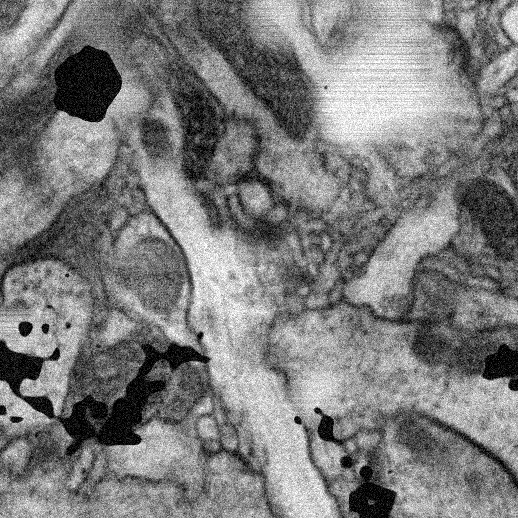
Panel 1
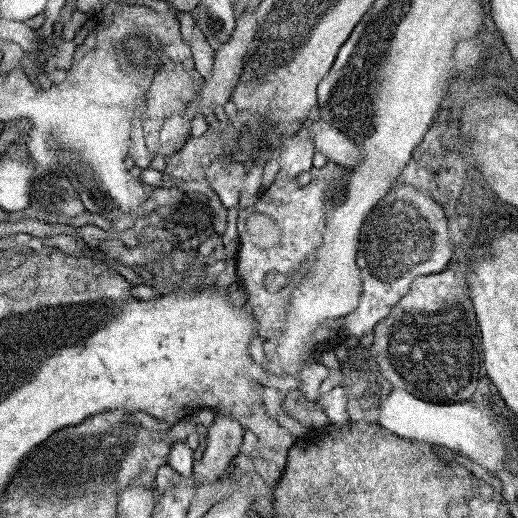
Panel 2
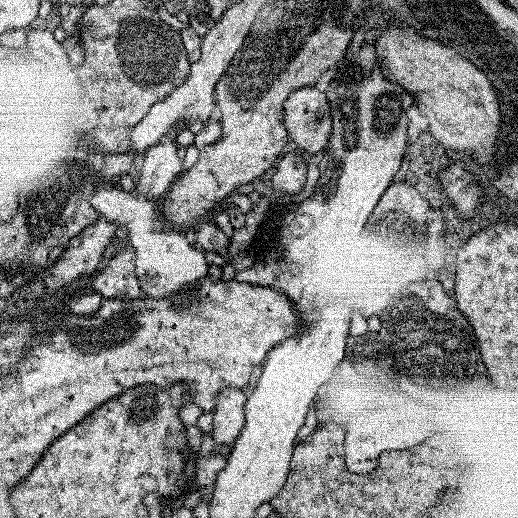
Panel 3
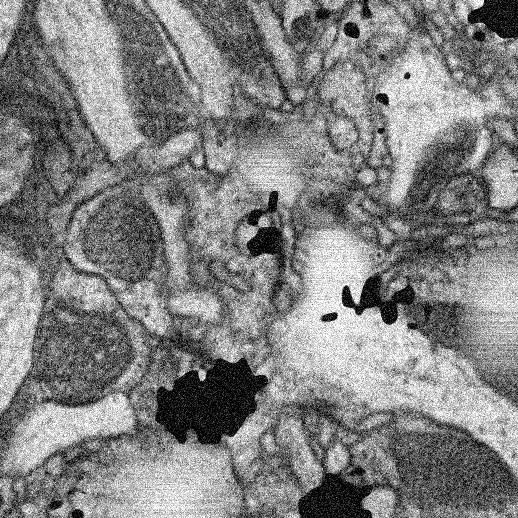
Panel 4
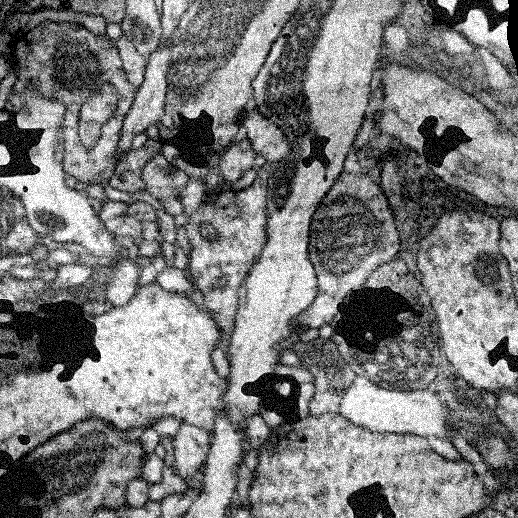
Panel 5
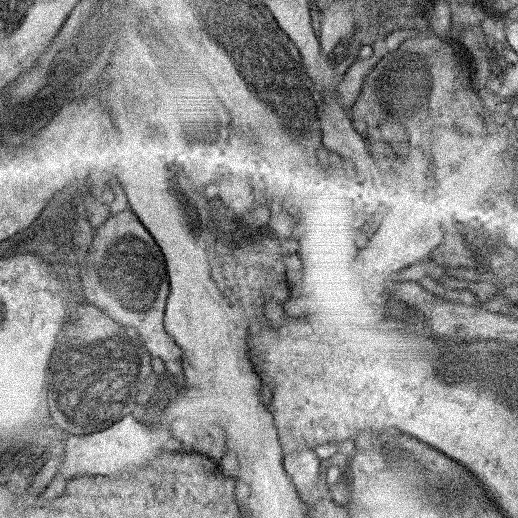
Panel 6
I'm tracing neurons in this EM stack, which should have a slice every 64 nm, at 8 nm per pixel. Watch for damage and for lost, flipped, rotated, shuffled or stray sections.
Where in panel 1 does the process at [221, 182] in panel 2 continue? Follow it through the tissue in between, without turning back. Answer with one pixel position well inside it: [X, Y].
[334, 165]

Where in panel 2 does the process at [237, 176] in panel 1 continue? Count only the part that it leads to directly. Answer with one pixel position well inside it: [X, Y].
[336, 146]

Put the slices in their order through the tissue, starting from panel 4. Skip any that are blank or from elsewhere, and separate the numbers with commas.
4, 2, 5, 6, 1, 3

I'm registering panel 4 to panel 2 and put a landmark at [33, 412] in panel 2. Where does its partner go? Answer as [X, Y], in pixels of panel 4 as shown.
[484, 412]

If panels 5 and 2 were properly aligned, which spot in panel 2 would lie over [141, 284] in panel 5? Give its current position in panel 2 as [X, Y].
[188, 273]

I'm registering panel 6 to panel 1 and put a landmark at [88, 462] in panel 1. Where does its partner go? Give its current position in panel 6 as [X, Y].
[60, 459]

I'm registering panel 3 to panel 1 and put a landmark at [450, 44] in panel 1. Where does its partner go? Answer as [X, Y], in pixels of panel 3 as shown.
[92, 21]

